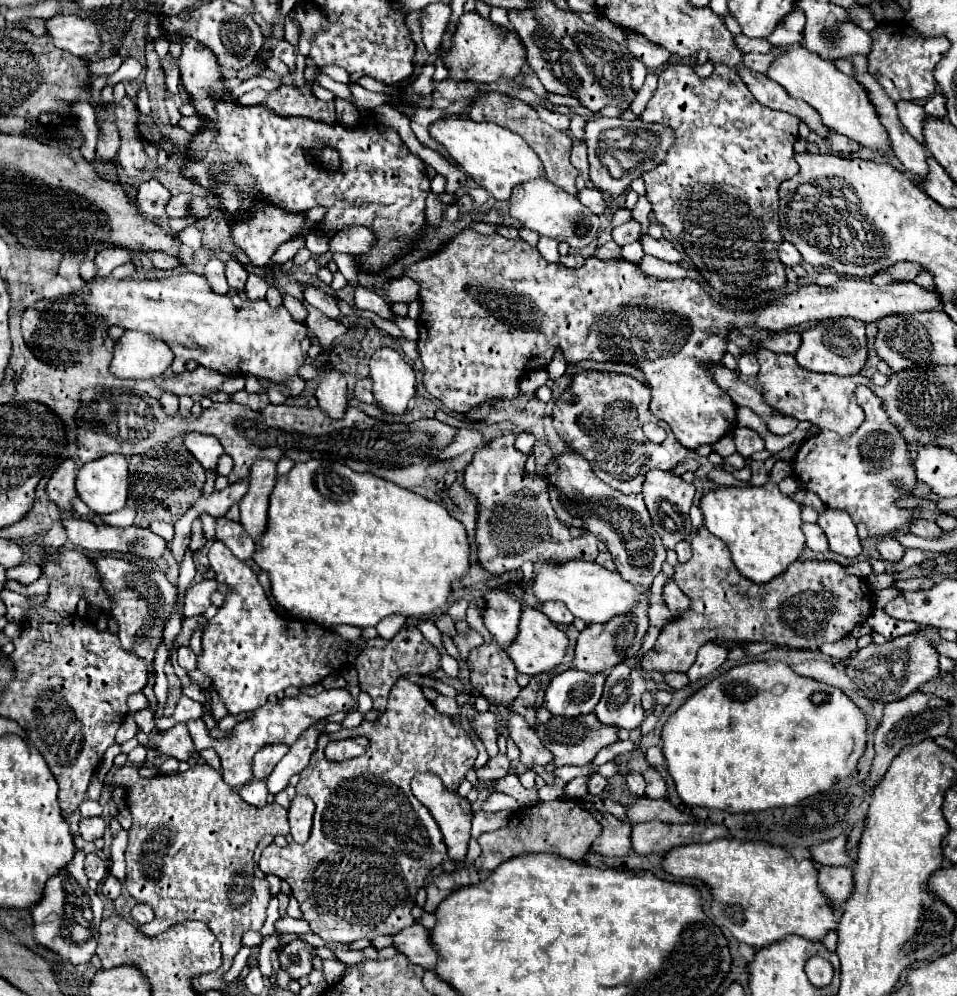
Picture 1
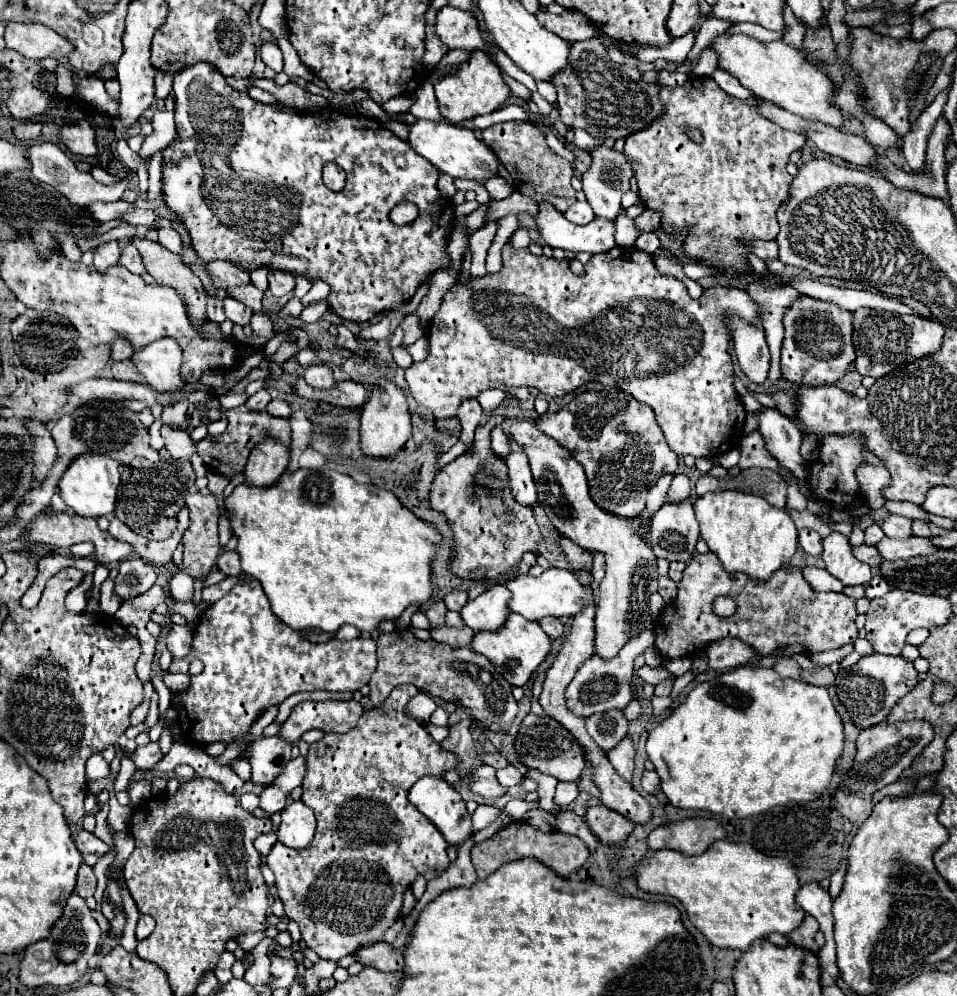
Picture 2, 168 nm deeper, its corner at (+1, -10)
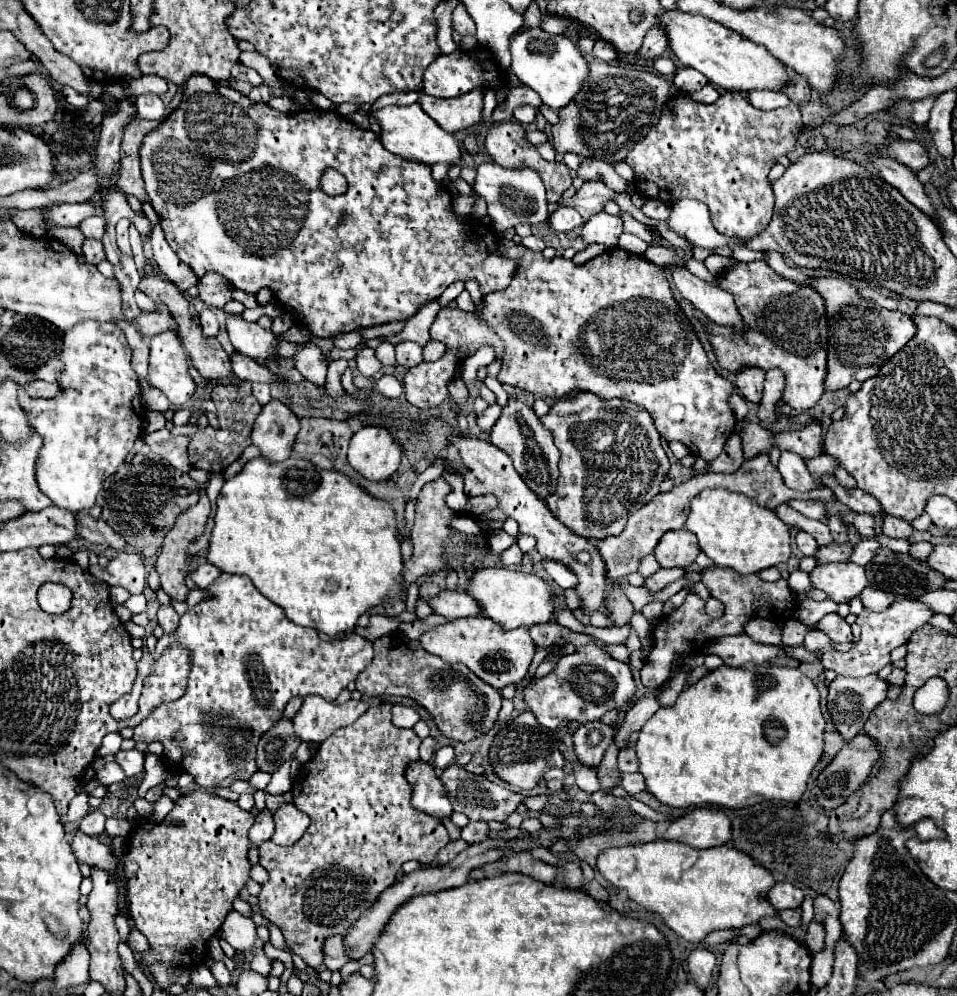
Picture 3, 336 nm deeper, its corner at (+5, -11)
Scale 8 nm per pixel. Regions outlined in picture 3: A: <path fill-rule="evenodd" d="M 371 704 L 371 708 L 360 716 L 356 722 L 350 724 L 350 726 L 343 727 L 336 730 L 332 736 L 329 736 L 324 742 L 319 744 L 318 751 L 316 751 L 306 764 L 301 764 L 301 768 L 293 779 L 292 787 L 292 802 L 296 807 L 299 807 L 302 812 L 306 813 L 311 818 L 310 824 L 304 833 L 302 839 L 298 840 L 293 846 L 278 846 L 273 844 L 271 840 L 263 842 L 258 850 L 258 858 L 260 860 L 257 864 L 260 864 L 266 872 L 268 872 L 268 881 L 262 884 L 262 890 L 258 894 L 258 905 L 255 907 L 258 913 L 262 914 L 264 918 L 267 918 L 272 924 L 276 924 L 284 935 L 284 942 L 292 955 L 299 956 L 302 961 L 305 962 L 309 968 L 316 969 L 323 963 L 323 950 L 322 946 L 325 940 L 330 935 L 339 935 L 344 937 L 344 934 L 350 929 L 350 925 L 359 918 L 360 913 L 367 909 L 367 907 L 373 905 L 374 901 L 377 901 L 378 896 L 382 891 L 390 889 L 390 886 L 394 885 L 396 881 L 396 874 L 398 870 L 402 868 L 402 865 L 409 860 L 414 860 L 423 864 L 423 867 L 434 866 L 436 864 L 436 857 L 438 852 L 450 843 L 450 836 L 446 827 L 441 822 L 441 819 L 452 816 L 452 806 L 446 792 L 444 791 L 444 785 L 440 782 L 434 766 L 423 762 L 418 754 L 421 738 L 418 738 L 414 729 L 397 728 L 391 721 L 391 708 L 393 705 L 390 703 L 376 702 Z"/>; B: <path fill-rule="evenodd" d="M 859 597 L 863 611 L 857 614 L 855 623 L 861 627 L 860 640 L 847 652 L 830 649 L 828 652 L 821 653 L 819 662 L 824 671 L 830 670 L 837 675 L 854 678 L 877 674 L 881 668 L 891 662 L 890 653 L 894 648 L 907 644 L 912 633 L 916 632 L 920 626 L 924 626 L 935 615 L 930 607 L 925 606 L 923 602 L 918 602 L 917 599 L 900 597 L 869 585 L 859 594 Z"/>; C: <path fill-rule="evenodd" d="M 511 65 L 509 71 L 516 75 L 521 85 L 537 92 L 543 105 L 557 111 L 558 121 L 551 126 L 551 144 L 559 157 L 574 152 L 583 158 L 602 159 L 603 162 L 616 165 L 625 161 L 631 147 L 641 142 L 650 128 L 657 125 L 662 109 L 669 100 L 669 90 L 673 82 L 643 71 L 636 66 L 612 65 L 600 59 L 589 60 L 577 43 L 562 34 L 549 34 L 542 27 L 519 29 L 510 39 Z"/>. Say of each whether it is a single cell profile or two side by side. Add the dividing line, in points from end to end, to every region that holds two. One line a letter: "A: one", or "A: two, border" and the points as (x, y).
A: two, border (419, 759), (404, 767), (405, 780), (412, 790), (411, 804), (440, 819)
B: two, border (900, 597), (885, 610), (863, 609)
C: two, border (590, 60), (588, 63), (589, 73), (581, 86), (581, 90), (557, 111)

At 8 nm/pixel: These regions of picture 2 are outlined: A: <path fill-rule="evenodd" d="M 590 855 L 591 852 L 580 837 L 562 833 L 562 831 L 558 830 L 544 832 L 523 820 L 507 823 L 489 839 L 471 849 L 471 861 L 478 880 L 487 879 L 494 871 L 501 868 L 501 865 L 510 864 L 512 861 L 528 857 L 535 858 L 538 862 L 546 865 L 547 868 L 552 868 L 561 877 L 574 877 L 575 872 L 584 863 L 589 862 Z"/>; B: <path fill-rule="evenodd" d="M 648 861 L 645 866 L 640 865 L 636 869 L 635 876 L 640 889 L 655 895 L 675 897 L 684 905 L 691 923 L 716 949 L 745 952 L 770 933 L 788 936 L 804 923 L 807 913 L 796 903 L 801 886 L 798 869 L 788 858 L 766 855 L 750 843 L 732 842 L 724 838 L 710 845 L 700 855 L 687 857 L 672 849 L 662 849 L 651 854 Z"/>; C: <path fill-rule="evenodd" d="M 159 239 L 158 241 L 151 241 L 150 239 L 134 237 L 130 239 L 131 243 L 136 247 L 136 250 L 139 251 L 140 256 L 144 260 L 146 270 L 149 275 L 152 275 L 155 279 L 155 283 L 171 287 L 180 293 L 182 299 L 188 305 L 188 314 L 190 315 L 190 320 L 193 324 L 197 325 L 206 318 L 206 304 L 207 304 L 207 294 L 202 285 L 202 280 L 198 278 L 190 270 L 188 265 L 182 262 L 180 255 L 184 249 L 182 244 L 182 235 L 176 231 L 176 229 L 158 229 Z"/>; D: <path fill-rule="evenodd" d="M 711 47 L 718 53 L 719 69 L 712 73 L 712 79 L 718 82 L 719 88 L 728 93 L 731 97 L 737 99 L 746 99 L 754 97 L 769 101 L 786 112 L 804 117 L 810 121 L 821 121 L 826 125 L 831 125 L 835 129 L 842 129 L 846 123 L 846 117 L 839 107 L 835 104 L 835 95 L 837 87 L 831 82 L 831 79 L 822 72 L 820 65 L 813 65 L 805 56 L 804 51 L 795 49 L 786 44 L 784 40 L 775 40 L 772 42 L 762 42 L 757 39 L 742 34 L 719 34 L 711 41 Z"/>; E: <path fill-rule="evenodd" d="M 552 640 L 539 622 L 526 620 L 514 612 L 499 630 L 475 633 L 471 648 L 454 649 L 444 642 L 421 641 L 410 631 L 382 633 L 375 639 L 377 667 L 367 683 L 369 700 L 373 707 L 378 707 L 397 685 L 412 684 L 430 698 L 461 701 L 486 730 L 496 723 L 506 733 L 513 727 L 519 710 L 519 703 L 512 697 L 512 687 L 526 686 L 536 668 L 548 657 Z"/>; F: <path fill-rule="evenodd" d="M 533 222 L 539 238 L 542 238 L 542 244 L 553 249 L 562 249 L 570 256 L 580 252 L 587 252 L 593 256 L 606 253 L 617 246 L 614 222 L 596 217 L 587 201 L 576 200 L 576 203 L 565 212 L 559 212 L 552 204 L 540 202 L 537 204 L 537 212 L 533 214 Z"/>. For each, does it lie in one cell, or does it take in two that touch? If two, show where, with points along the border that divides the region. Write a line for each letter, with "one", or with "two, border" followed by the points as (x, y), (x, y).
A: one
B: one
C: two, border (156, 242), (168, 248), (179, 255)
D: two, border (719, 69), (723, 68), (728, 71), (752, 95)
E: two, border (470, 648), (482, 654), (512, 686)
F: two, border (564, 212), (563, 215), (575, 224), (586, 224), (595, 216)

